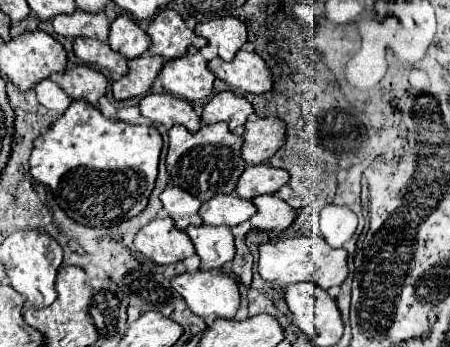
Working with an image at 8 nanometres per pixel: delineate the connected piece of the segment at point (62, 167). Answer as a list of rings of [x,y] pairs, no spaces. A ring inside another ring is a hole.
[[[73,101],[57,123],[35,139],[31,175],[49,185],[59,207],[85,227],[111,227],[137,217],[149,203],[163,139],[153,125],[129,125],[103,117],[85,101]]]

